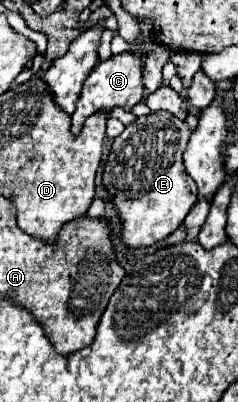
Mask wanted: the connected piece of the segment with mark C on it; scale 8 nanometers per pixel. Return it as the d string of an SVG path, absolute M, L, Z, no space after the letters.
M131 50L131 52L121 52L113 54L109 60L99 62L91 74L87 76L83 84L83 92L77 100L77 108L71 118L71 132L77 134L83 128L83 122L87 116L95 114L97 110L109 112L113 106L121 106L125 110L131 110L139 100L143 100L143 76L141 76L141 66L143 66L143 54L141 50Z

